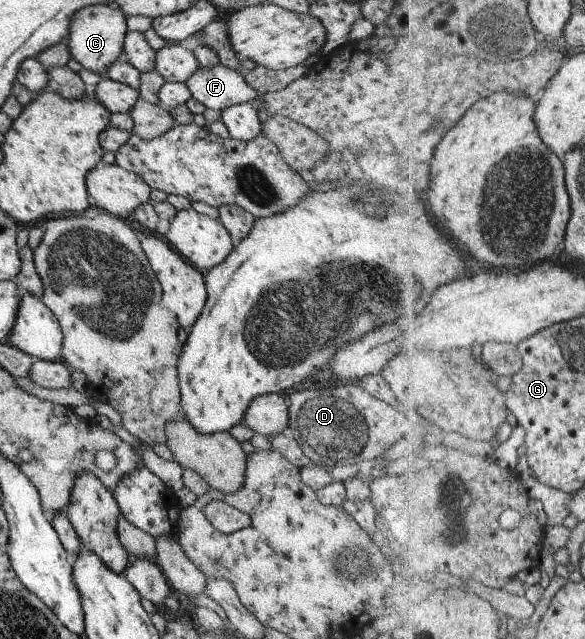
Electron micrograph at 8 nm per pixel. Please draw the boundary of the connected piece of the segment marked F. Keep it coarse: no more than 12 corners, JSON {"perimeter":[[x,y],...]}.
{"perimeter":[[217,63],[197,67],[184,82],[204,108],[253,102],[239,73]]}

